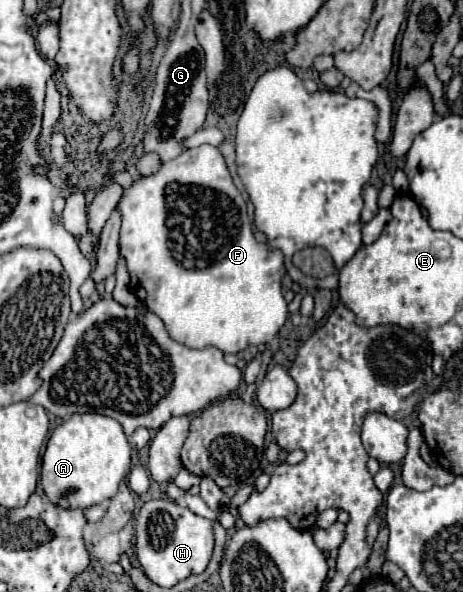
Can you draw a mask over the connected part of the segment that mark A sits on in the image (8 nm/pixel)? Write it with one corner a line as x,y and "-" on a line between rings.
77,413
55,427
47,443
47,451
43,455
41,483
51,503
59,507
67,507
67,509
77,509
77,507
85,509
105,499
111,499
117,493
121,479
129,473
129,463
131,463
131,445
121,425
115,419
109,419
107,415
99,415
99,413

